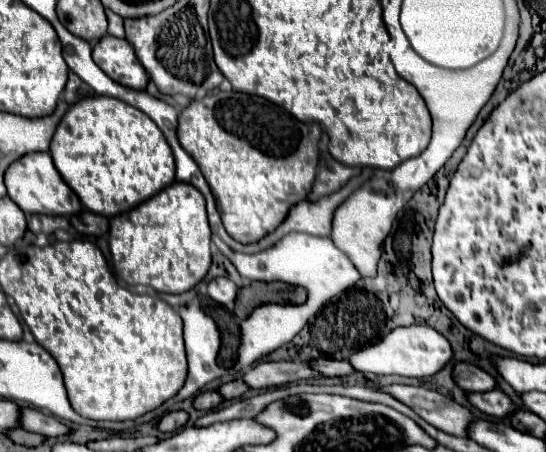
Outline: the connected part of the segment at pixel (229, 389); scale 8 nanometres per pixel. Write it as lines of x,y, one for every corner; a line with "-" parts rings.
238,379
238,381
230,381
230,383
224,383
218,387
218,393
224,397
224,399
236,399
240,395
244,395
248,391
248,387

